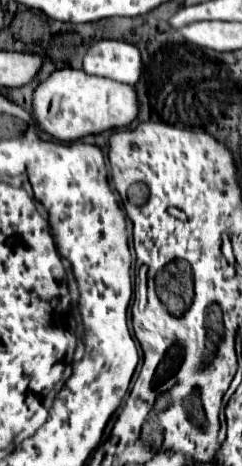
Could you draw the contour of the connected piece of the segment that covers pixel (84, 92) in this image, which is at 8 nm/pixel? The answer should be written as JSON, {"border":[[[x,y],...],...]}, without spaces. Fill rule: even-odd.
{"border":[[[77,69],[53,71],[45,81],[37,85],[31,103],[37,127],[59,141],[77,141],[85,135],[97,135],[113,127],[125,127],[137,117],[139,111],[139,101],[133,85],[85,75]]]}

